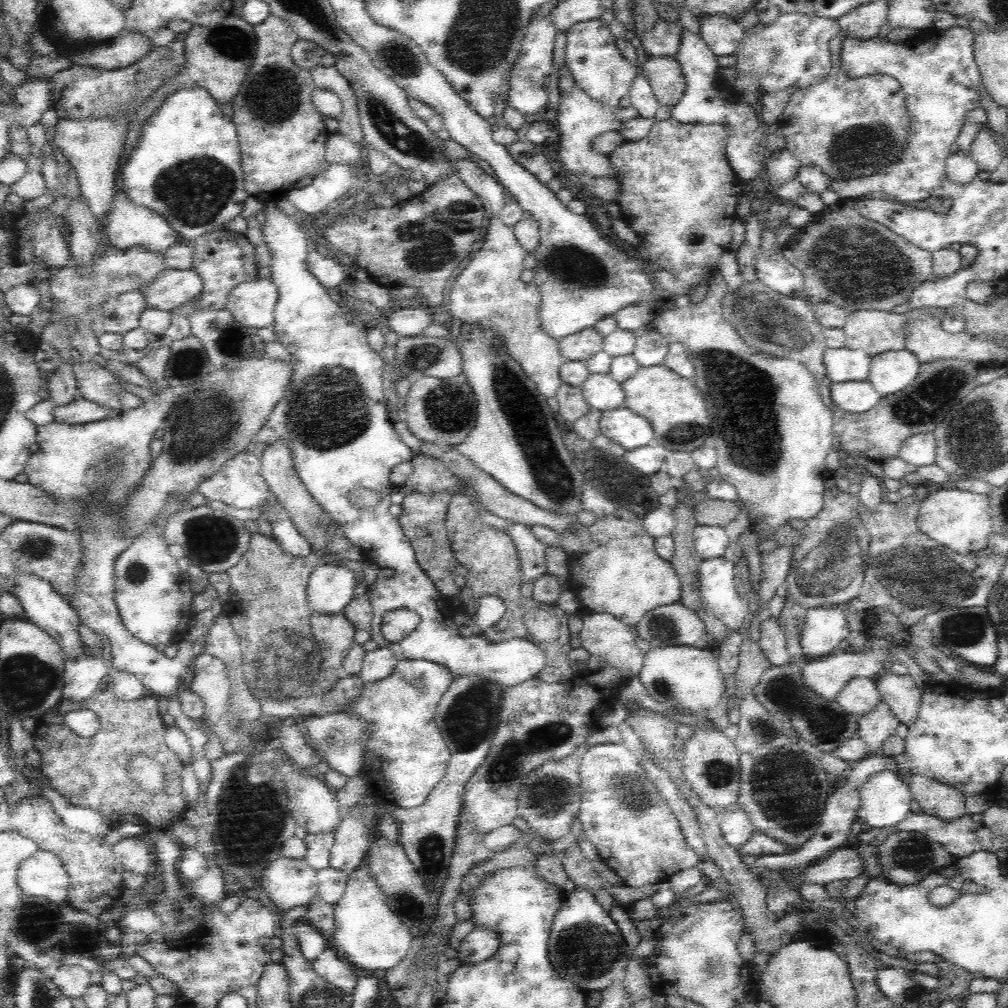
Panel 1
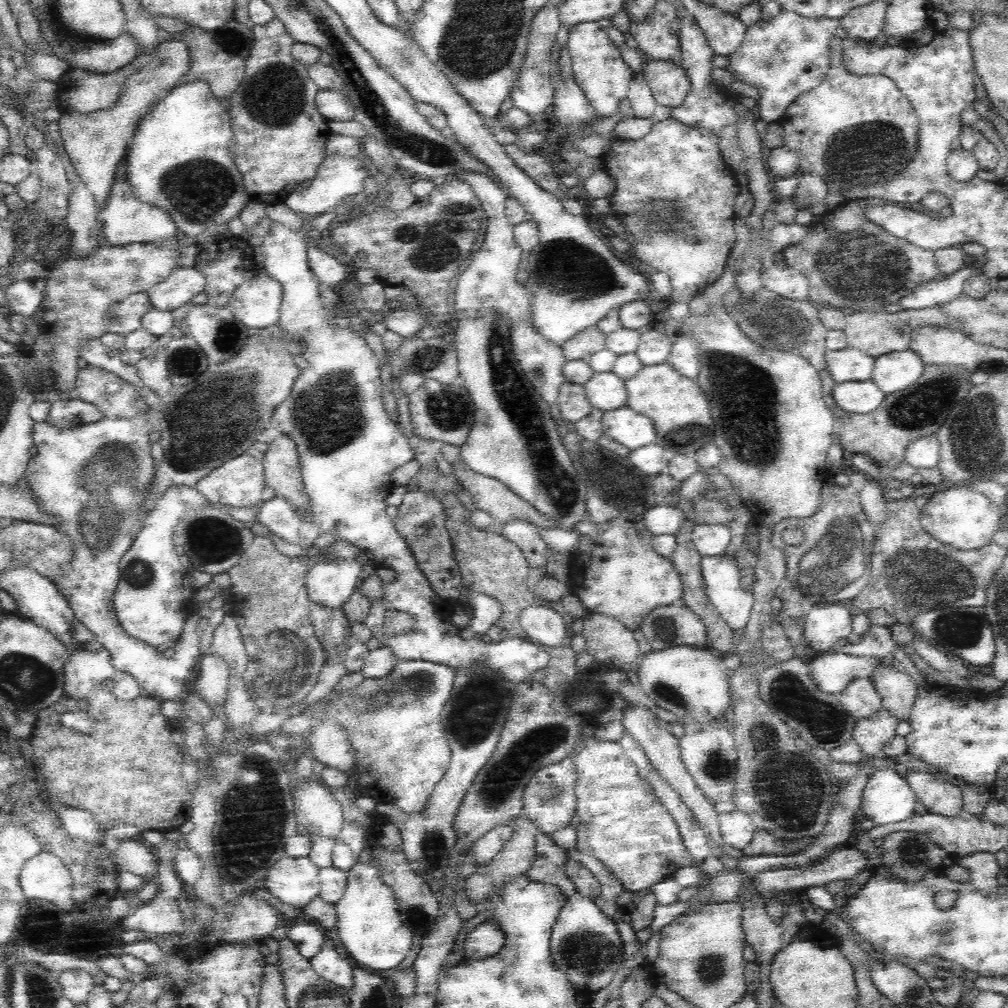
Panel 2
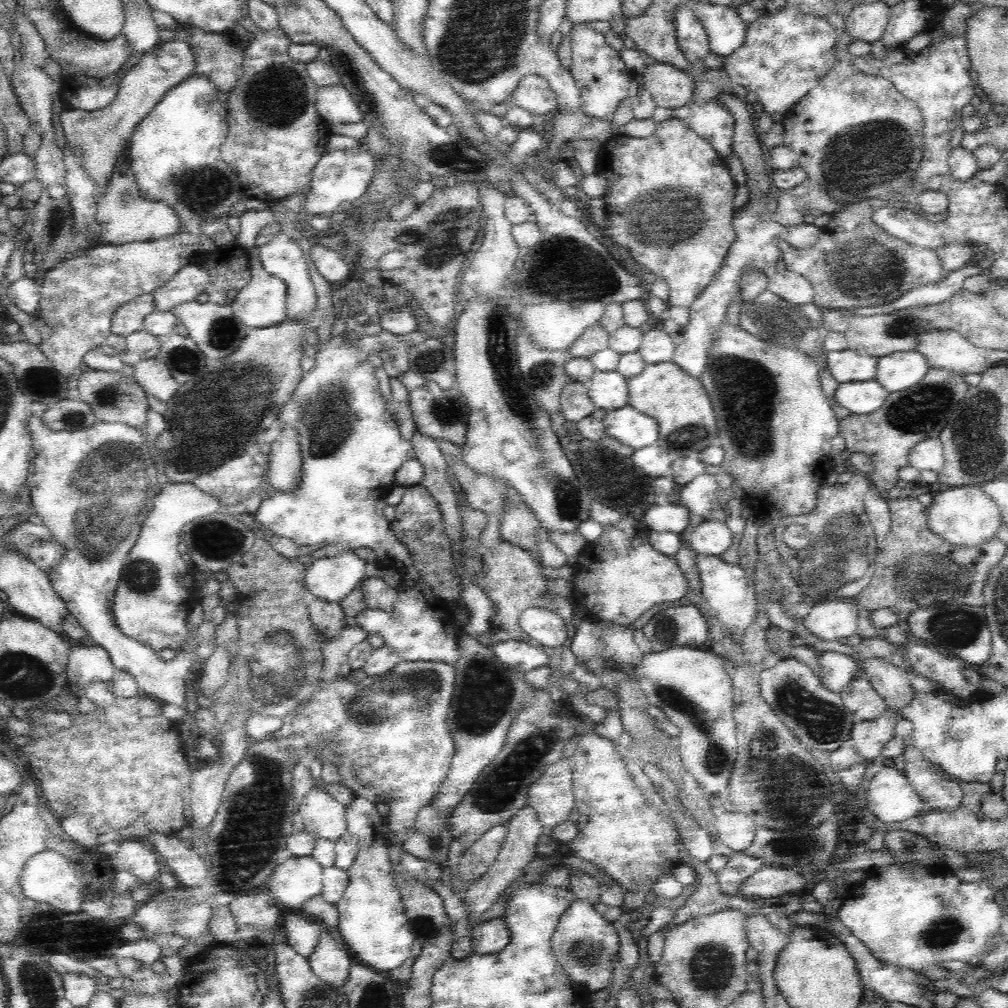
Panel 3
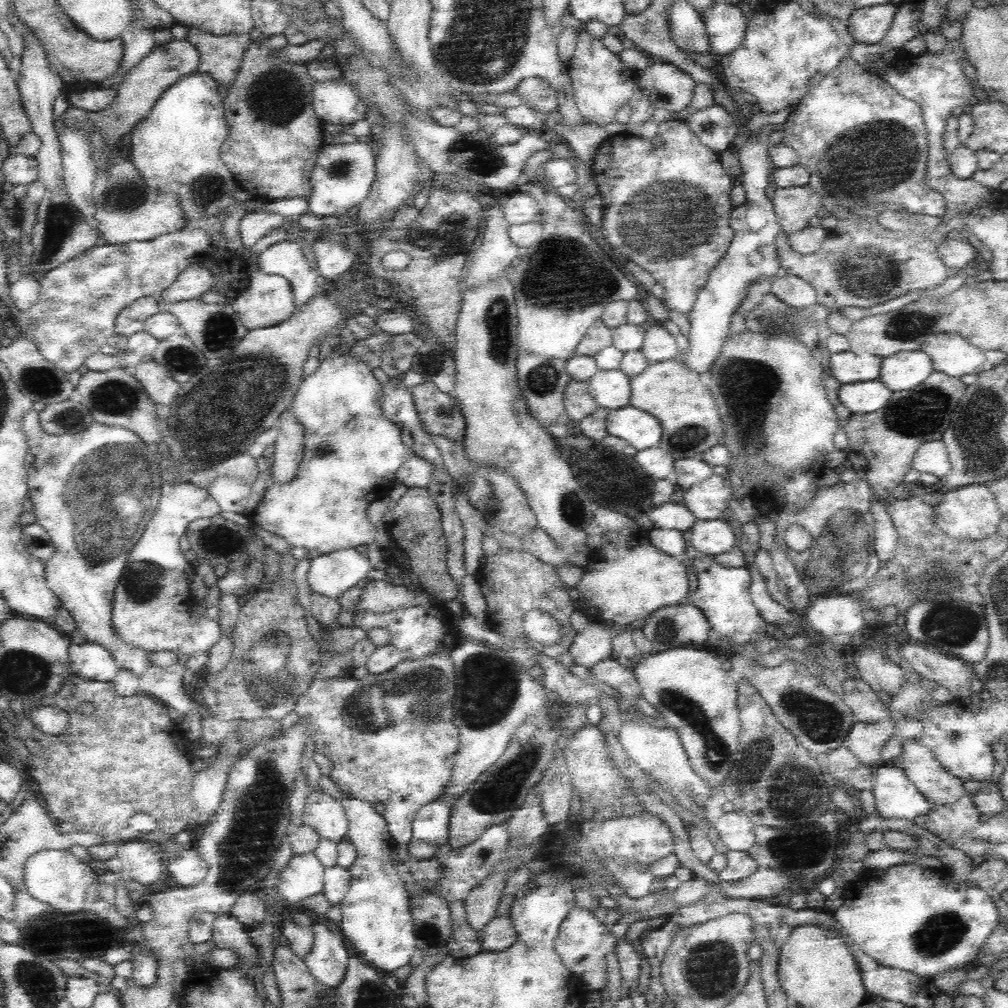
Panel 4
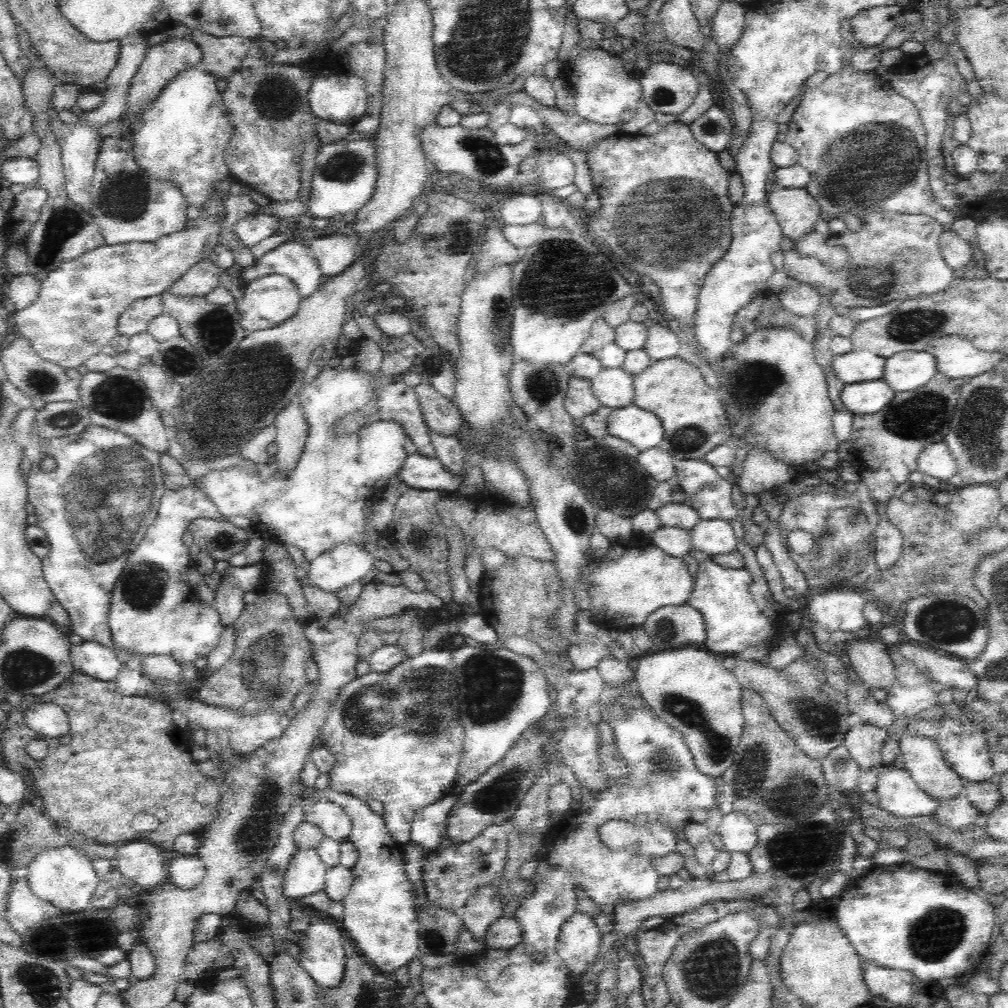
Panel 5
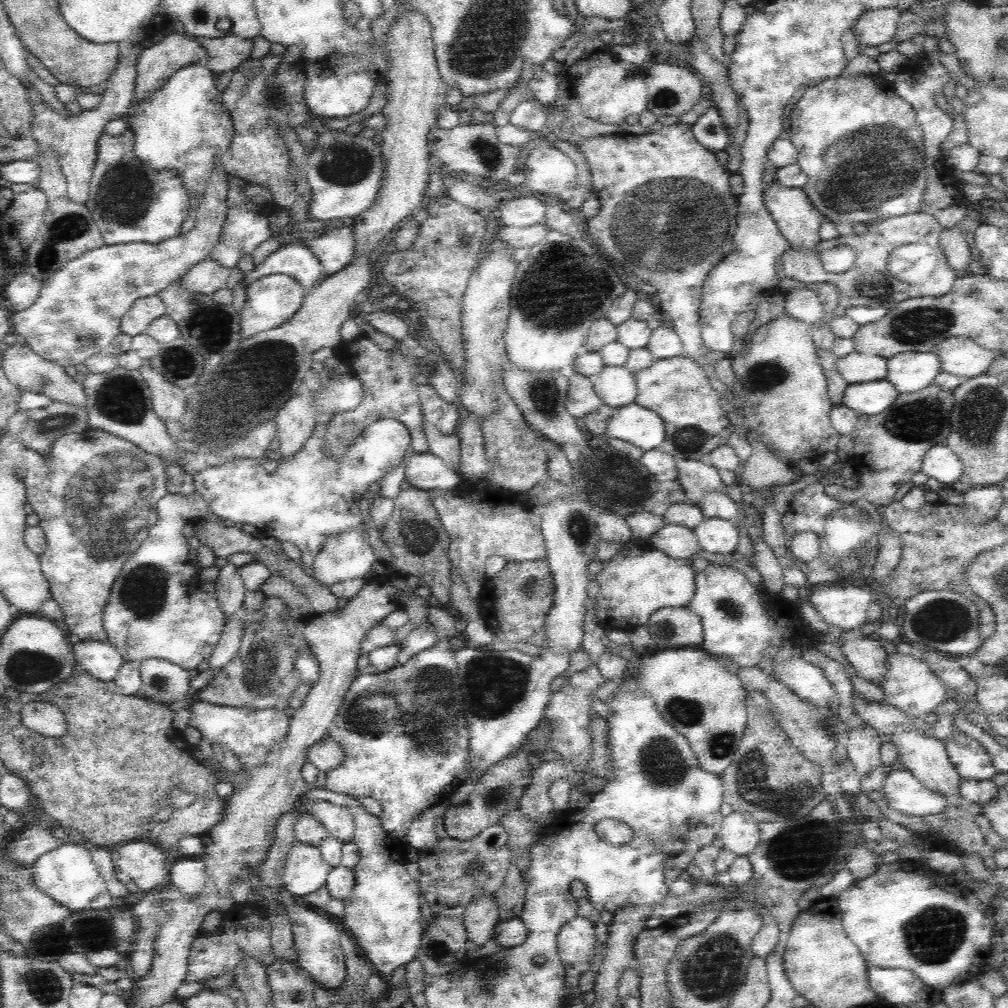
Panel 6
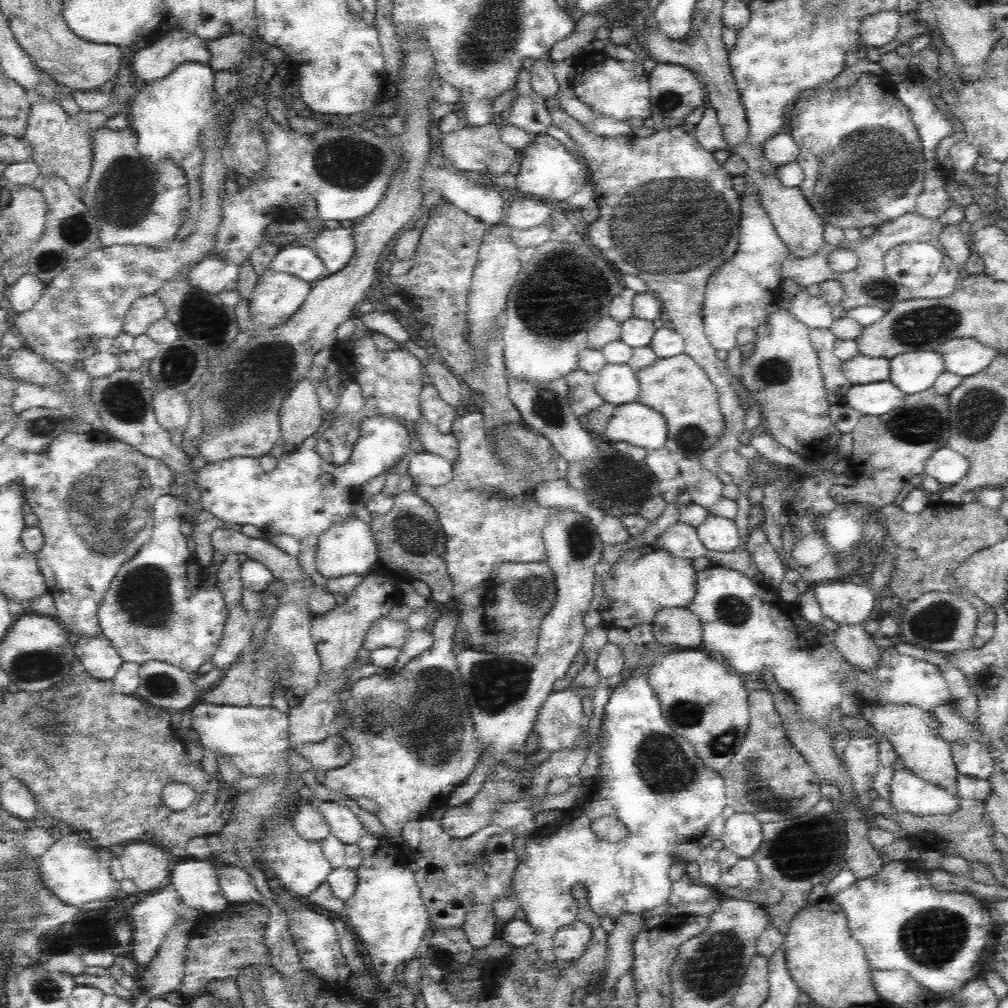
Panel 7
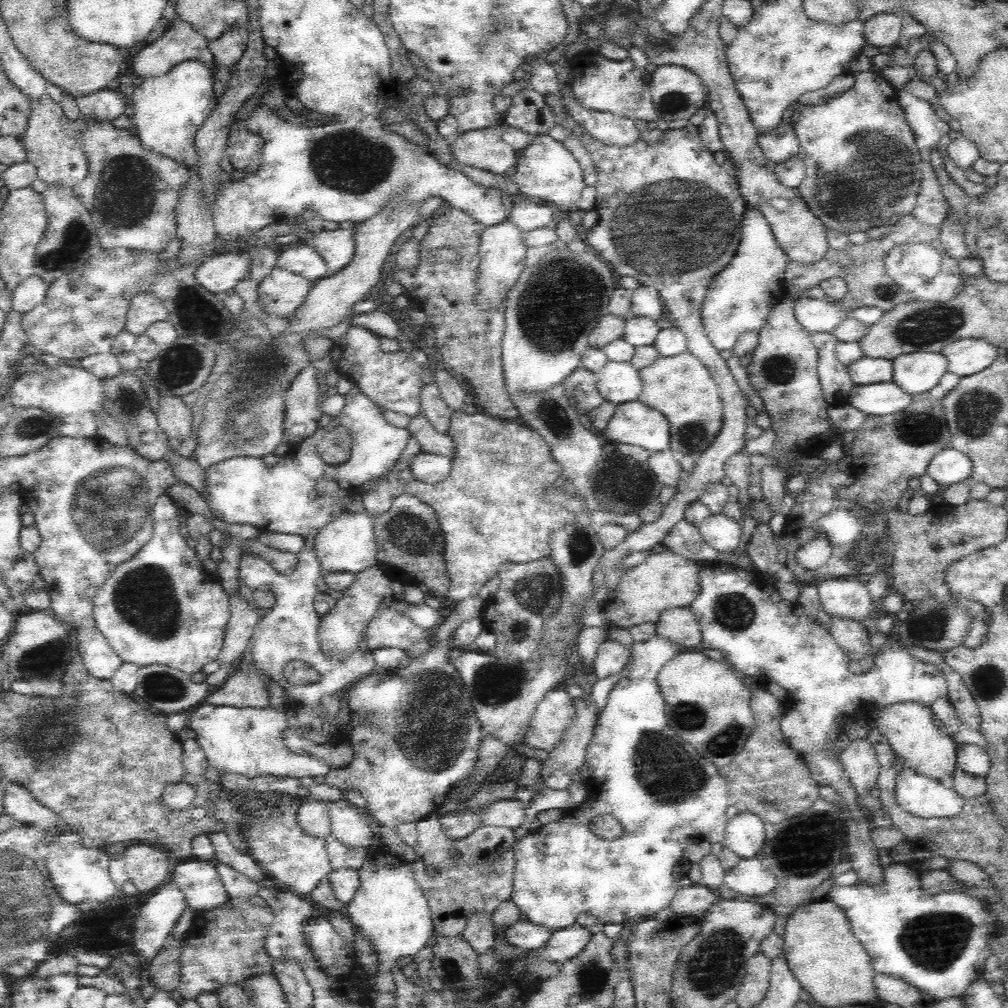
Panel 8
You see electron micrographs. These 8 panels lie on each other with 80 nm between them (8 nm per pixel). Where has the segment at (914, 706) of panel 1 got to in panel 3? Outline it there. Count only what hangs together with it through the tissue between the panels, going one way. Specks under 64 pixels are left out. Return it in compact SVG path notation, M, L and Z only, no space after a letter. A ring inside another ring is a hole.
M872 657L863 661L863 671L887 708L899 712L912 702L916 691L908 679L909 670L905 667L896 667L882 657Z

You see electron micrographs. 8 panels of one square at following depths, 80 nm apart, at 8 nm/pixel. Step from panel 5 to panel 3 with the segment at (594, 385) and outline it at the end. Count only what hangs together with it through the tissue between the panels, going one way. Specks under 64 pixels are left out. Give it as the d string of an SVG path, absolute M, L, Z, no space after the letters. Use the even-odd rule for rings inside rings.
M596 370L584 385L595 407L611 411L627 405L627 379L615 370L612 372Z

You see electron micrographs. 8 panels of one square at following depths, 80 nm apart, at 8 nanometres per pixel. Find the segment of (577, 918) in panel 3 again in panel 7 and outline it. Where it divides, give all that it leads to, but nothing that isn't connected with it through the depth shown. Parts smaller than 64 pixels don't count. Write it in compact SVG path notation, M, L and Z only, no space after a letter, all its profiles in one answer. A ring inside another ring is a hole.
M574 920L554 935L554 952L559 960L578 960L591 941L593 928L582 920Z

